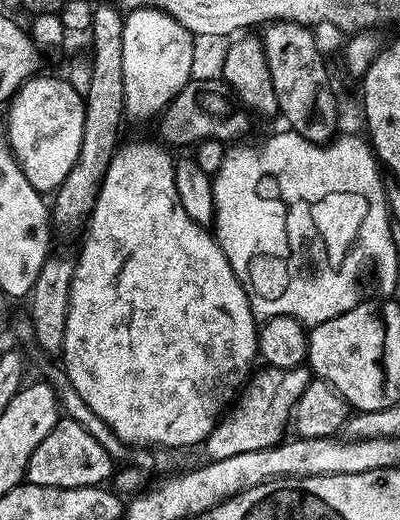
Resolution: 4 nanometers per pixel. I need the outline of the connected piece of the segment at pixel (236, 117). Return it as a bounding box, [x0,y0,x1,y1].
[157,78,250,147]

